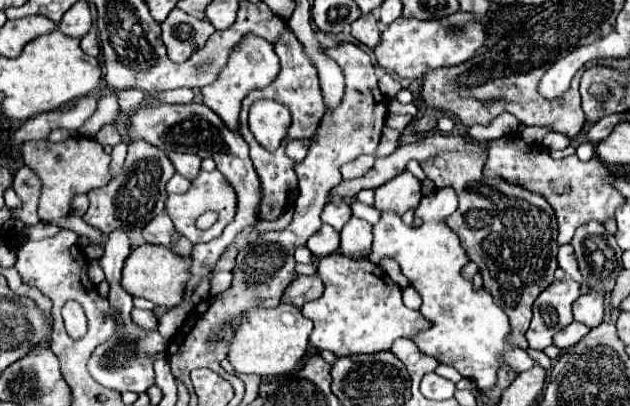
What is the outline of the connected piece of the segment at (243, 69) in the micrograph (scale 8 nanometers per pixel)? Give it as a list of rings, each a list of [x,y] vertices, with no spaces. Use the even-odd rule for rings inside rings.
[[[250,34],[248,38],[244,38],[244,42],[240,42],[240,50],[232,50],[232,58],[228,58],[228,66],[224,66],[224,70],[220,70],[216,82],[202,88],[204,104],[210,110],[214,110],[228,124],[230,130],[236,130],[240,104],[242,104],[244,96],[254,88],[268,86],[268,82],[272,82],[276,78],[278,70],[280,70],[280,66],[278,66],[274,46],[270,42],[264,42],[264,38],[256,38]]]

